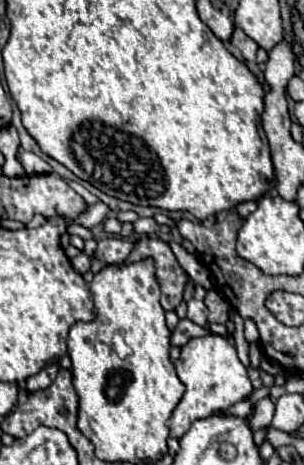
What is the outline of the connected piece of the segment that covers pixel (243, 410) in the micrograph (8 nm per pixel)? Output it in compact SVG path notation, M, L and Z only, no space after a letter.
M240 401L236 405L232 405L228 411L220 413L220 415L234 415L234 417L246 417L250 413L250 401Z

